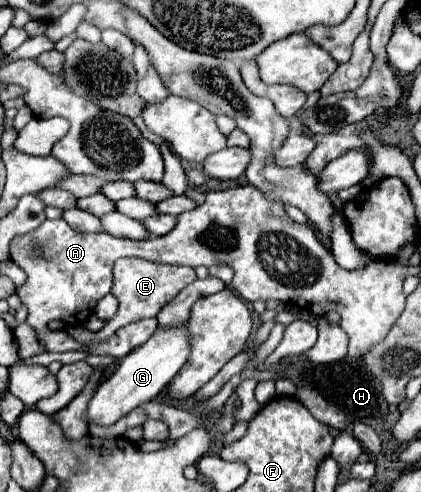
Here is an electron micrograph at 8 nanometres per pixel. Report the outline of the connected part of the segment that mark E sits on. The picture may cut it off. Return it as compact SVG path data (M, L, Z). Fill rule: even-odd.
M126 257L126 259L118 259L114 263L114 287L112 287L112 295L118 299L120 307L118 313L96 333L82 329L82 327L66 327L66 331L82 345L90 345L94 341L106 341L110 339L110 335L114 331L118 331L120 327L140 321L140 319L148 319L148 317L156 317L158 311L170 303L186 285L190 285L192 281L196 281L196 273L192 267L178 267L178 265L164 265L164 263L152 263L146 259L136 259L136 257Z

